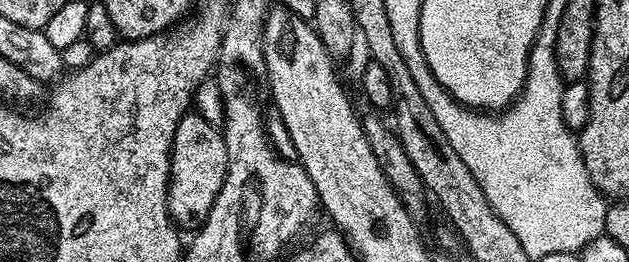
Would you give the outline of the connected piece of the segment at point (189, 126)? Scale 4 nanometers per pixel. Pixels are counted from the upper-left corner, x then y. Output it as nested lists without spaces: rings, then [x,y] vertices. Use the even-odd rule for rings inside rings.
[[[186,114],[179,122],[173,139],[173,155],[169,157],[169,214],[178,225],[200,225],[212,208],[212,203],[223,186],[228,170],[228,154],[224,146],[222,133],[212,124],[208,124],[199,114]]]

